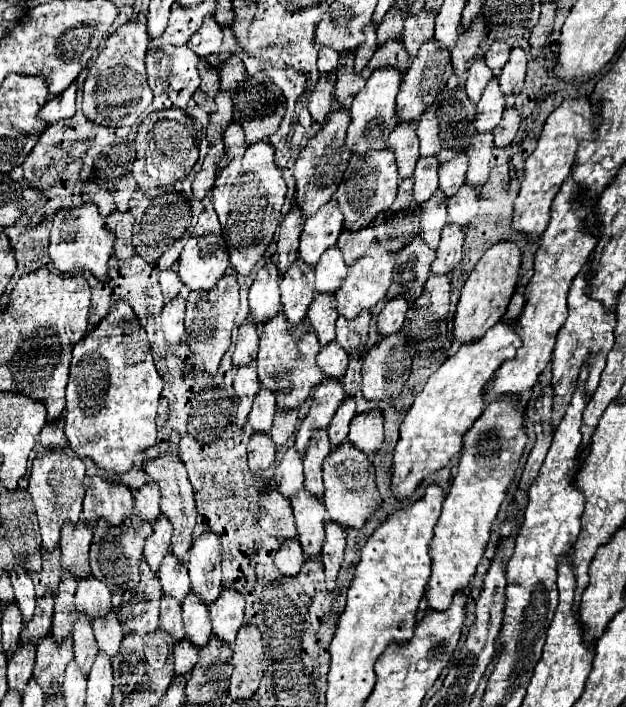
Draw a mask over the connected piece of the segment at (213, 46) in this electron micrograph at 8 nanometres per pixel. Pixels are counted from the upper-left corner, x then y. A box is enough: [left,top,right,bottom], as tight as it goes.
[192,15,222,57]

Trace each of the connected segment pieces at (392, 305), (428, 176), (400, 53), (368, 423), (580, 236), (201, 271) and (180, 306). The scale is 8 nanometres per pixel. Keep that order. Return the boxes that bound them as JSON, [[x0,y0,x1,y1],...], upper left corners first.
[[378,297,408,335],[414,157,438,203],[368,39,410,71],[348,407,384,455],[484,177,596,403],[178,209,230,291],[162,293,186,347]]

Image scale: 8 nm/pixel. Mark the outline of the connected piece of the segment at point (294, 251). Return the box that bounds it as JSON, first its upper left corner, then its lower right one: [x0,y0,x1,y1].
[274,203,304,273]

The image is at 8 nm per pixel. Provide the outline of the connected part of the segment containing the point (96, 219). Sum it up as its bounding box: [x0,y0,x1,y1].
[50,203,114,279]

